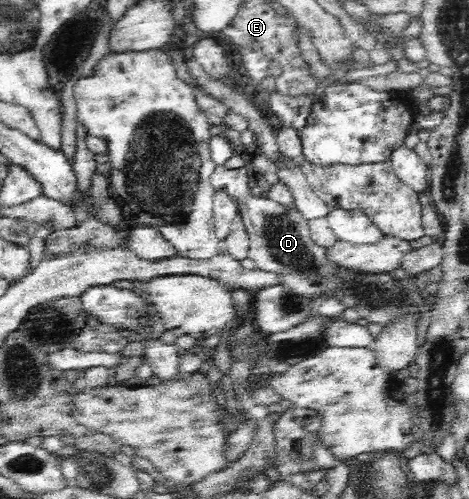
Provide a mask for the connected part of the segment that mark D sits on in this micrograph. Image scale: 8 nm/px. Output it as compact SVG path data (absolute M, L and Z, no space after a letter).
M219 166L211 176L211 183L218 192L224 192L237 200L239 215L243 218L249 240L247 258L251 258L257 264L257 269L275 274L281 287L285 287L301 299L339 299L345 309L353 308L359 313L360 318L365 318L369 323L373 322L377 327L381 326L382 330L408 315L419 317L418 325L423 328L427 308L416 306L405 290L398 285L392 273L365 273L337 265L335 259L329 259L329 249L313 241L308 220L302 217L296 207L288 210L272 202L266 195L250 189L247 183L250 177L249 166L237 169Z

